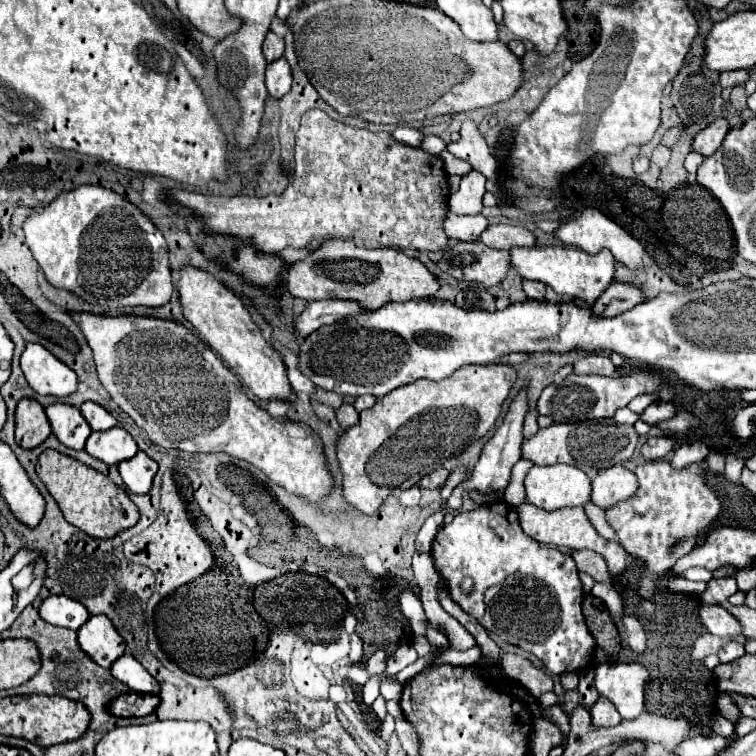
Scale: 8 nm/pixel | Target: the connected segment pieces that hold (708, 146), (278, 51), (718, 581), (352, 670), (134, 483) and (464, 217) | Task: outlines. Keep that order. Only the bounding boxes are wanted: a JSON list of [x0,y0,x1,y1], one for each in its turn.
[[692,118,730,156],[264,32,284,62],[704,576,738,604],[348,666,370,686],[118,452,158,494],[444,210,488,242]]

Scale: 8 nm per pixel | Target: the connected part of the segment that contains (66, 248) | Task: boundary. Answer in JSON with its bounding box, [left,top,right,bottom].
[24,186,174,310]

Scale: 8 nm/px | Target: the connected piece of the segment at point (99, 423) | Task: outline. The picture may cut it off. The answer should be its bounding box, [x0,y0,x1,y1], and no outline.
[80,402,118,432]

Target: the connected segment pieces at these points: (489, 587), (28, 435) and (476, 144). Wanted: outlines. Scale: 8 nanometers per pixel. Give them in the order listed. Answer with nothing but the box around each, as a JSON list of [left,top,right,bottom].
[[430,502,596,674],[16,400,50,450],[446,118,498,180]]

